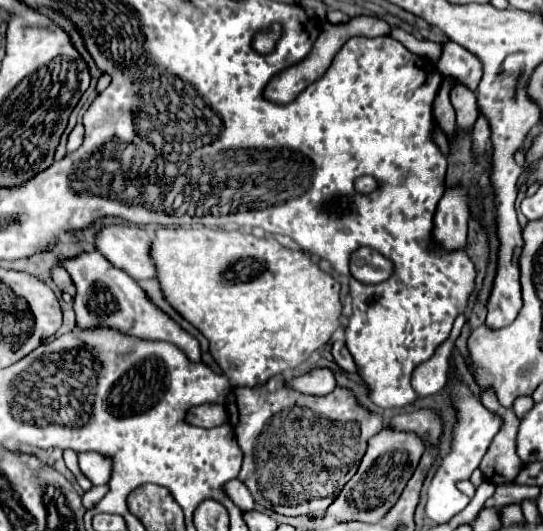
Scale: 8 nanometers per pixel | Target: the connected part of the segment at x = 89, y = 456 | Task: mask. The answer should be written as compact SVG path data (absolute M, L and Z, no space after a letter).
M80 452L78 454L80 470L86 478L92 480L92 484L108 484L110 482L110 470L112 462L104 454L98 452Z

